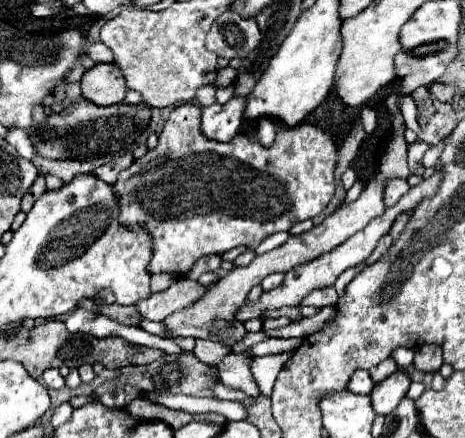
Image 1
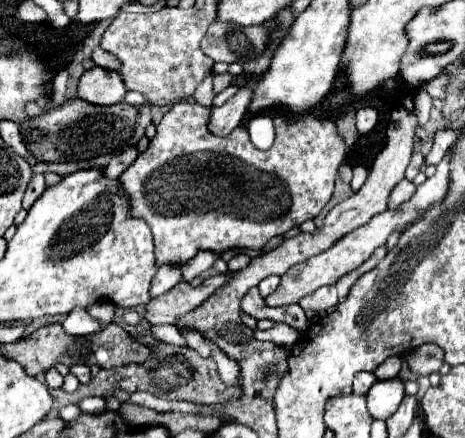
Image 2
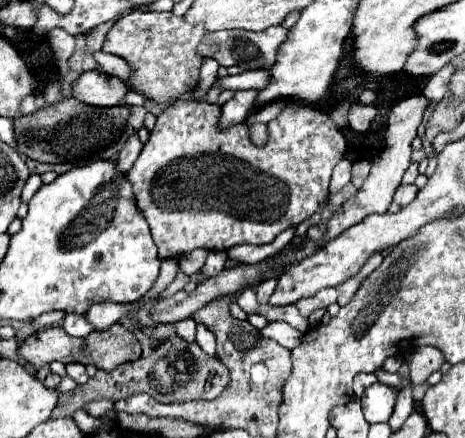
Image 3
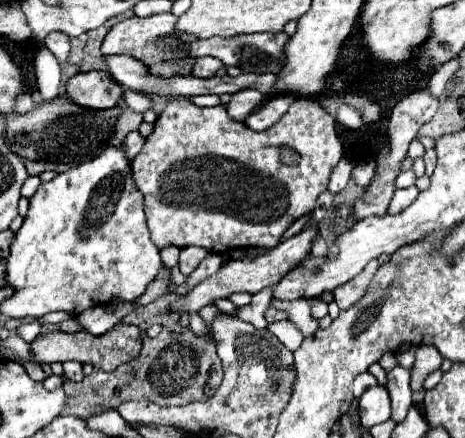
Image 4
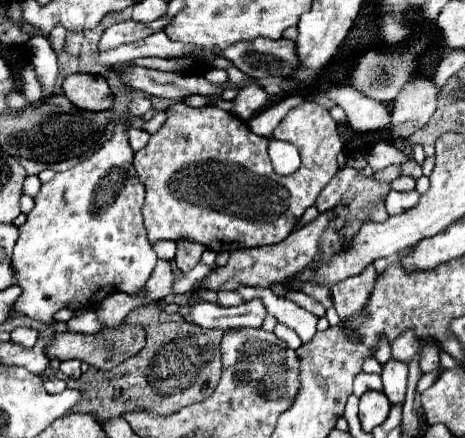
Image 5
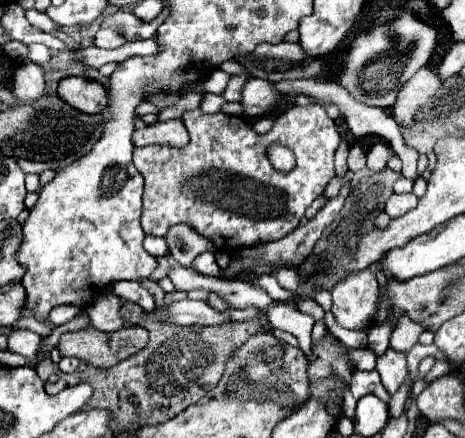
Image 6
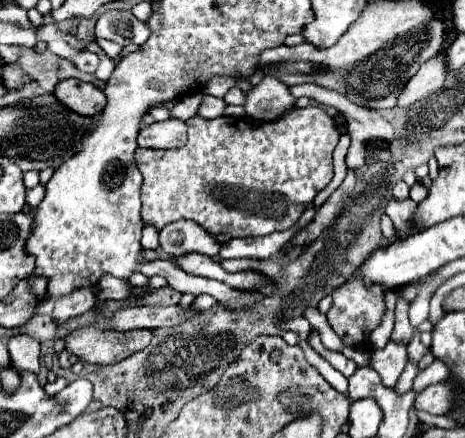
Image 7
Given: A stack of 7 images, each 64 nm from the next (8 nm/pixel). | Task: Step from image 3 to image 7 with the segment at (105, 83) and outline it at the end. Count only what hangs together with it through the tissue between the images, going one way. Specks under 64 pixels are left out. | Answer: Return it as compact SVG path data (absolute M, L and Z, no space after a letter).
M78 80L58 82L54 96L64 106L68 106L70 110L74 110L76 114L82 114L82 116L100 114L106 104L102 90L98 90L94 84L86 84L86 82L78 82Z

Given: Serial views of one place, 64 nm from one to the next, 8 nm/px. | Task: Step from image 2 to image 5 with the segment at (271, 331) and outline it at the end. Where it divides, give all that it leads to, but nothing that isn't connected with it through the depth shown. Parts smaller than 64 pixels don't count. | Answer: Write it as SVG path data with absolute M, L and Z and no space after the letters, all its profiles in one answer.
M276 324L274 334L276 334L282 342L286 342L288 348L292 348L293 350L297 350L302 345L298 335L293 330L288 330L286 326L282 326L282 324Z

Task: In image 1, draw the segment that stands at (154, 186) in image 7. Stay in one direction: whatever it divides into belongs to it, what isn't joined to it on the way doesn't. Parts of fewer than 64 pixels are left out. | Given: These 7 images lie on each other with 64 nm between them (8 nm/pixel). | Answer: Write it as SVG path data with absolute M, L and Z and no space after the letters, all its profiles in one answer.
M180 104L172 110L172 114L168 116L160 136L158 136L158 144L154 150L148 150L140 160L136 160L130 168L126 168L124 172L120 172L114 188L116 188L116 194L120 198L120 222L122 224L128 224L128 226L136 226L136 224L142 224L152 240L154 240L154 256L150 260L150 272L156 274L156 272L170 272L170 274L176 274L176 276L184 276L192 264L204 256L204 254L224 254L236 246L246 246L250 250L256 250L256 246L260 242L264 242L268 236L276 234L276 232L288 232L296 222L302 222L302 220L308 220L308 218L314 218L318 216L324 206L332 200L332 194L334 194L334 170L338 166L338 158L340 158L340 152L336 148L336 142L334 142L334 136L314 124L298 124L294 128L288 128L288 126L278 126L278 132L276 132L276 140L270 148L262 148L258 142L250 140L246 134L236 134L230 142L218 142L218 140L210 140L202 130L200 130L200 114L202 114L202 108L196 106L196 104Z

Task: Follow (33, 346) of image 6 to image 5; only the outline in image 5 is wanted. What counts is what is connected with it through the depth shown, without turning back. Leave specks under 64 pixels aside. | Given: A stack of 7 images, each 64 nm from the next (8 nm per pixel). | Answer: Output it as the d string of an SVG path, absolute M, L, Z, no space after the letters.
M16 328L10 334L10 342L22 346L22 348L32 348L38 340L38 332L34 328Z

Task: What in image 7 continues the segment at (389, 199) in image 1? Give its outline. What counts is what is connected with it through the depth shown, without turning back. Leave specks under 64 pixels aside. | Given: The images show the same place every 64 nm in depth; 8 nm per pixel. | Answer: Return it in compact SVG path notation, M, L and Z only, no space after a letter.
M390 200L390 202L388 202L386 214L392 218L398 236L404 236L404 234L412 234L412 232L414 232L412 216L414 216L416 208L418 208L418 206L416 206L414 200L404 200L404 202Z

